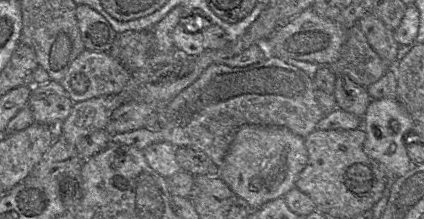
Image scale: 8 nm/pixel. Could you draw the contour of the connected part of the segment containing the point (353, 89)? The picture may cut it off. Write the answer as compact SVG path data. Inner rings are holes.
M337 75L334 90L337 108L363 118L372 98L367 89L344 75Z

